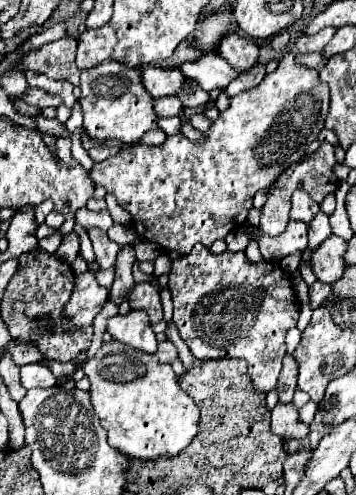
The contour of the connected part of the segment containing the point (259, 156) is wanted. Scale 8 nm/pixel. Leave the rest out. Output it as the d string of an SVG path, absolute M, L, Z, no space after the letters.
M326 27L314 36L302 34L296 38L290 52L278 62L278 68L272 74L268 74L256 88L230 98L230 106L210 124L202 142L190 142L182 134L172 134L160 146L134 146L120 150L104 162L98 162L92 168L90 178L94 178L96 186L104 186L112 192L118 204L130 212L132 226L140 238L156 242L164 250L174 250L180 256L188 254L196 242L210 248L212 242L226 238L226 234L240 230L246 224L254 194L262 188L270 188L284 170L302 160L306 148L324 128L330 88L320 82L318 70L298 66L294 58L304 52L320 52L332 40L334 32L336 29Z

